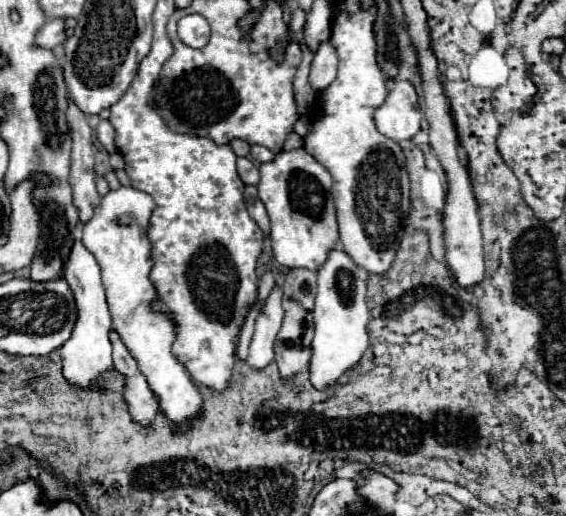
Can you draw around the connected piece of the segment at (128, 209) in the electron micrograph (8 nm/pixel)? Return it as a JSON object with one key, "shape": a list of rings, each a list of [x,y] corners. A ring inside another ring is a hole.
{"shape":[[[120,187],[116,191],[108,191],[104,197],[100,197],[100,203],[94,207],[92,219],[84,225],[82,245],[96,257],[96,261],[102,269],[102,283],[104,283],[104,289],[106,289],[106,301],[108,301],[110,315],[114,319],[112,329],[120,335],[122,343],[126,345],[126,349],[130,351],[134,361],[138,363],[138,369],[142,371],[142,375],[148,381],[148,387],[152,389],[152,393],[158,399],[160,411],[170,421],[172,433],[182,435],[182,433],[190,431],[190,423],[194,423],[196,419],[202,419],[204,401],[202,401],[202,395],[200,395],[198,387],[194,385],[188,369],[172,353],[172,343],[178,335],[178,325],[174,321],[174,315],[150,309],[152,303],[158,299],[154,283],[150,281],[150,271],[152,271],[154,259],[152,259],[152,245],[150,245],[148,235],[146,235],[148,219],[152,215],[154,205],[156,203],[148,193],[138,191],[134,187]]]}

